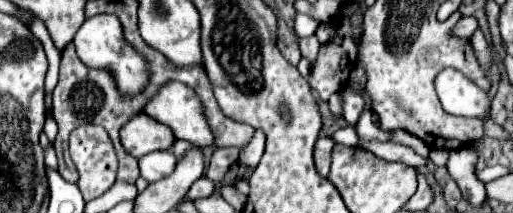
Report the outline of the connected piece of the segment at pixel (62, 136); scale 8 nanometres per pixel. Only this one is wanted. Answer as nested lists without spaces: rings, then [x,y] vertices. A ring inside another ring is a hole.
[[[73,42],[69,43],[63,53],[61,53],[61,69],[59,69],[59,83],[53,89],[53,107],[51,113],[57,121],[59,133],[53,141],[53,147],[57,151],[57,159],[59,159],[59,173],[65,181],[69,183],[77,183],[77,169],[69,157],[69,133],[79,125],[79,123],[95,123],[105,127],[105,131],[109,133],[117,159],[119,159],[119,169],[117,169],[117,179],[119,181],[129,181],[135,183],[139,177],[139,167],[137,167],[137,159],[131,157],[121,141],[119,141],[119,129],[137,113],[141,113],[141,101],[147,101],[147,95],[133,95],[133,99],[121,99],[121,91],[117,91],[117,85],[113,83],[113,75],[109,75],[109,71],[97,71],[91,67],[85,67],[81,63],[81,59],[76,54]]]

